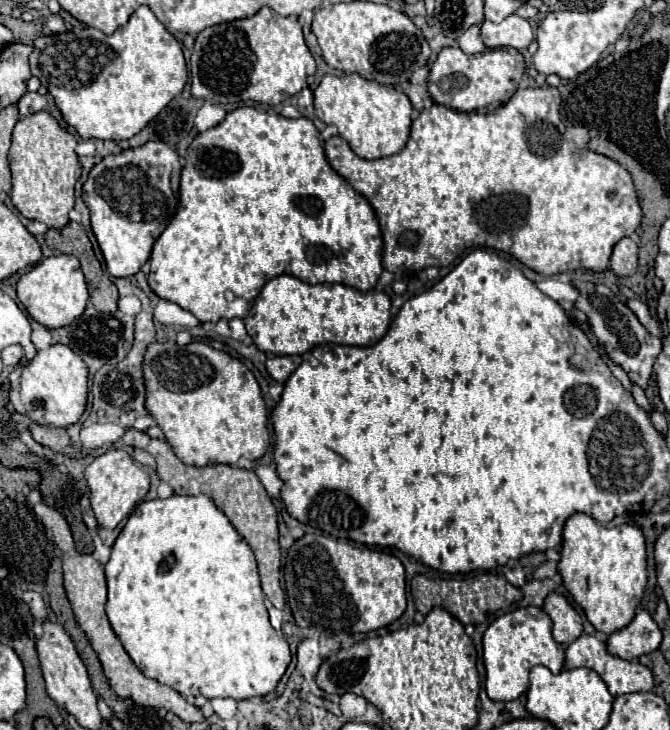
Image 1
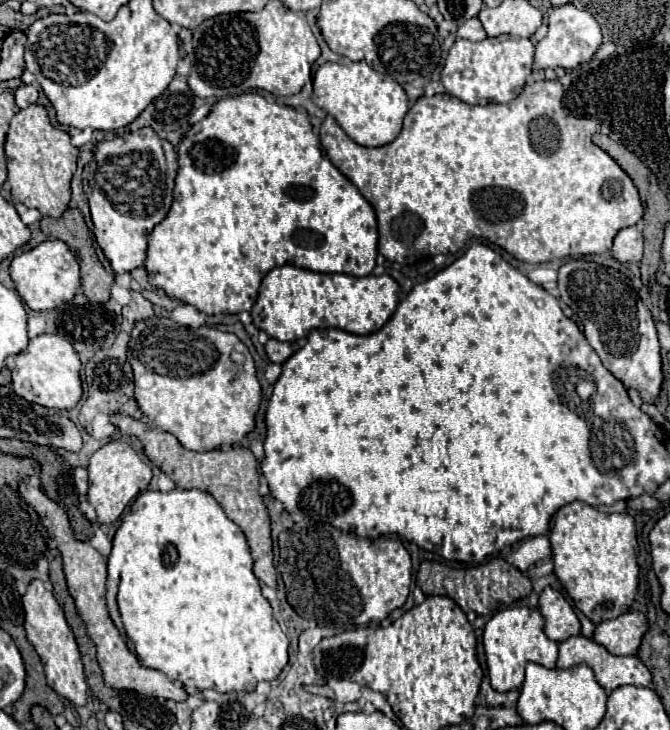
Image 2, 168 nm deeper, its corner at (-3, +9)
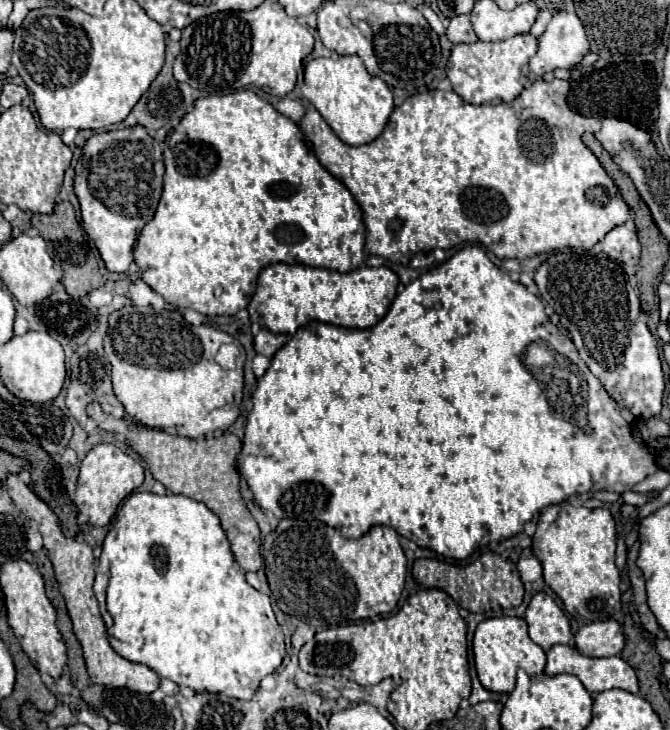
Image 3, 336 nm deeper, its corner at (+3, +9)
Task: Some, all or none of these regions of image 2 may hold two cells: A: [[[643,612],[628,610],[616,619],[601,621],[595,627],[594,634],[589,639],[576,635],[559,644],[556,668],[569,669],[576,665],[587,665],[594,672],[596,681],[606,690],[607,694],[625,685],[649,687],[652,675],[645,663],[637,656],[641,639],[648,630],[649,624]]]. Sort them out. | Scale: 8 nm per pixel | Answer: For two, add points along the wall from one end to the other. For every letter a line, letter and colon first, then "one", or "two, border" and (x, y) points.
A: two, border (591, 637), (613, 654), (636, 654)

